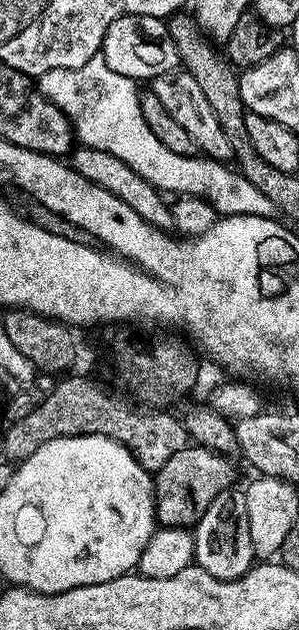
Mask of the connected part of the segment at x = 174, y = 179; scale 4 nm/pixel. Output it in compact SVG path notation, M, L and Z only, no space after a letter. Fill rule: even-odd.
M102 54L93 56L85 65L77 69L49 69L49 73L41 76L43 96L50 103L57 105L71 122L76 140L82 146L101 149L105 153L113 153L119 157L145 181L149 181L160 192L172 191L172 196L200 195L205 202L213 205L216 216L225 215L265 215L276 214L273 201L261 193L245 176L226 162L209 159L202 154L182 155L165 149L149 125L145 125L143 110L139 104L141 94L136 80L121 77L121 73L113 73L103 60Z

